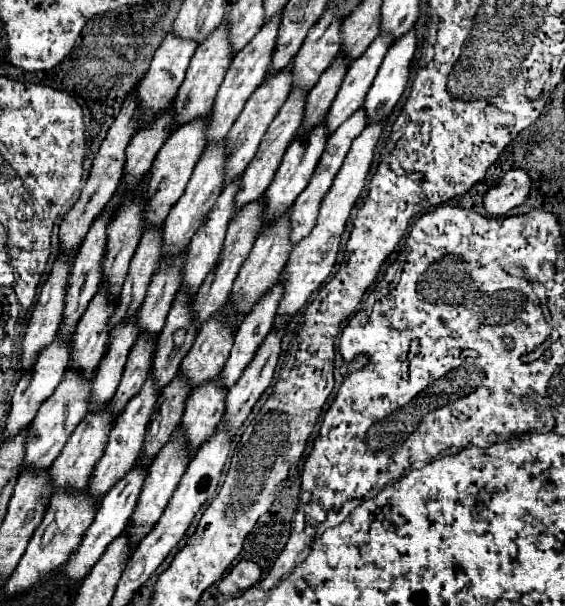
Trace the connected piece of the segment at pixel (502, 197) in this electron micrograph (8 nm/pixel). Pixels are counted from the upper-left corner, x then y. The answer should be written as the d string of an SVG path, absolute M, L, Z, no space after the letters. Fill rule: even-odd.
M511 169L505 177L491 187L483 197L483 207L489 217L503 217L513 207L521 205L531 189L531 179L523 169Z

